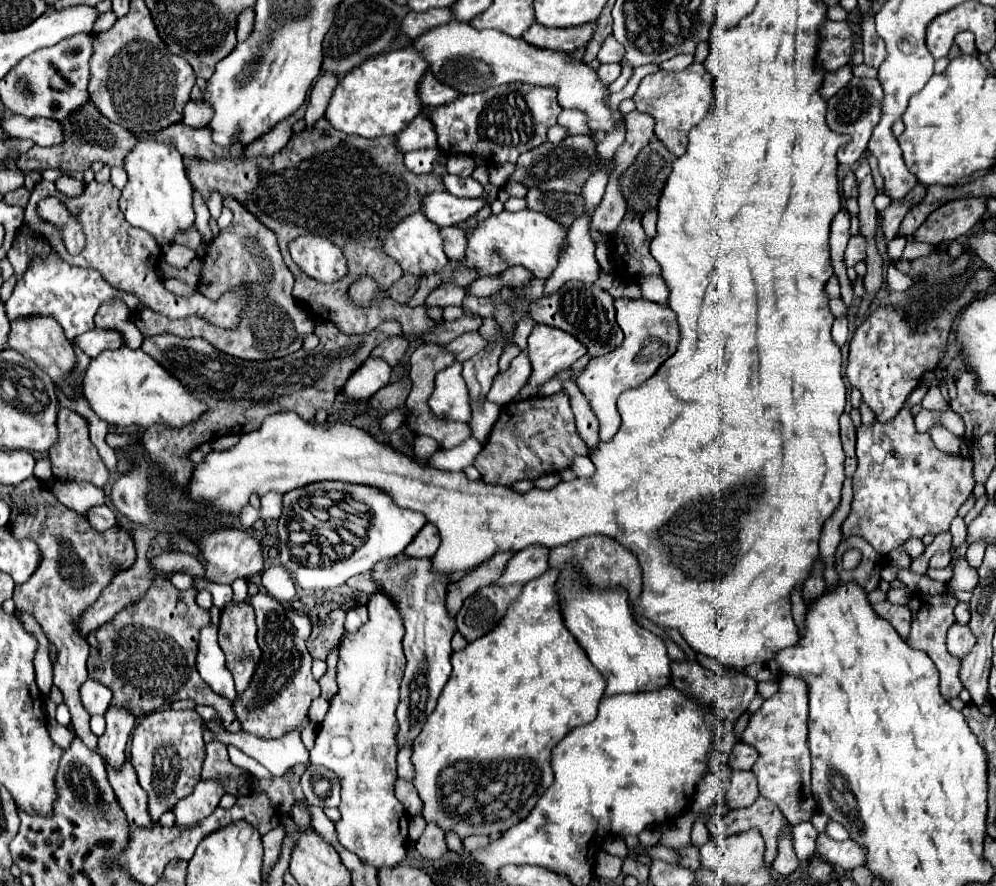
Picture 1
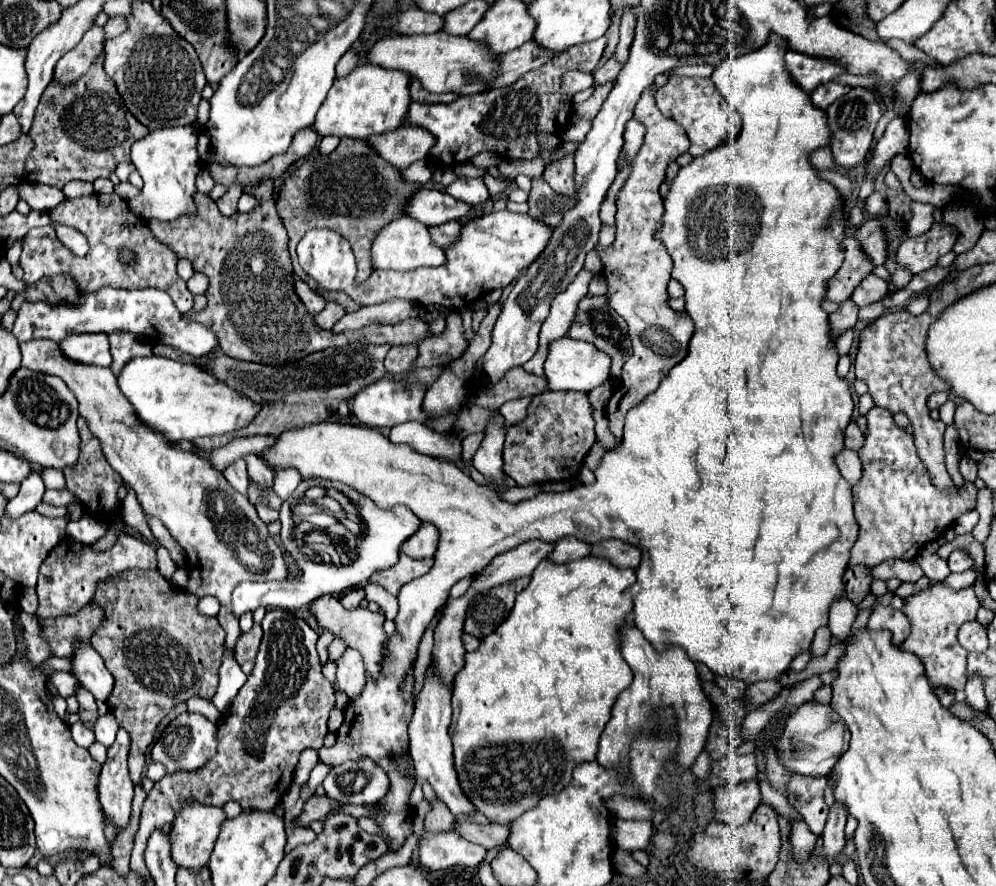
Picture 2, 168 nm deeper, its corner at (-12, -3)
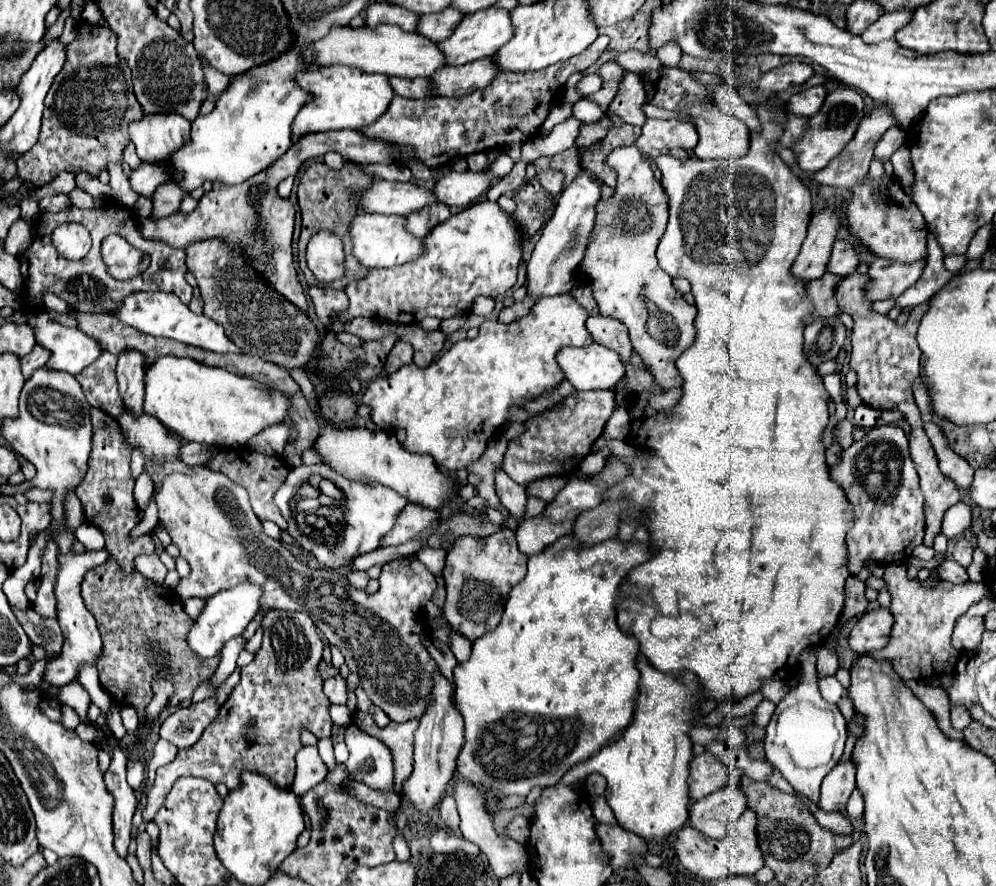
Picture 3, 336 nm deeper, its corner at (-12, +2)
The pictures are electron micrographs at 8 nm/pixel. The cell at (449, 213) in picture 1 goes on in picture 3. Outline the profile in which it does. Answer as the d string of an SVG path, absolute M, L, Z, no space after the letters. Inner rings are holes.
M374 181L372 187L362 193L360 207L368 213L382 215L402 215L408 217L414 211L440 203L432 189L420 187L416 183L396 183L396 181Z

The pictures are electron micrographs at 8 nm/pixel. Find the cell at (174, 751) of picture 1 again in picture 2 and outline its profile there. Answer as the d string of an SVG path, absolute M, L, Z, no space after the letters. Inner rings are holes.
M182 712L160 734L158 742L152 746L150 756L154 762L162 762L168 772L178 772L178 770L196 770L204 766L214 752L216 752L216 724L202 714Z

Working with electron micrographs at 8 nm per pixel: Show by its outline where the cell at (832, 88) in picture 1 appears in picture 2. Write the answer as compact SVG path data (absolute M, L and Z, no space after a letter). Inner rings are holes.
M828 82L828 84L820 84L820 88L816 88L812 94L810 94L810 100L816 108L820 110L826 110L836 98L840 98L844 92L848 92L850 88L848 86L842 86L842 84L836 84L836 82Z

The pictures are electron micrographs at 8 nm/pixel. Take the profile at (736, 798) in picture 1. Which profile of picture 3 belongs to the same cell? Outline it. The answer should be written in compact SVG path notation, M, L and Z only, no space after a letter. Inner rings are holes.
M724 787L690 807L692 825L704 835L724 837L728 823L734 825L746 809L746 795L740 787Z

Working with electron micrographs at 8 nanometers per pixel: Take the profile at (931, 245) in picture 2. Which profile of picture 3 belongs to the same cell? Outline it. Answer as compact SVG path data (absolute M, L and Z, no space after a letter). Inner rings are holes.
M878 257L874 263L870 263L868 271L868 299L878 301L900 297L908 287L912 287L918 281L924 267L924 259L918 259L914 263L900 263L886 257Z

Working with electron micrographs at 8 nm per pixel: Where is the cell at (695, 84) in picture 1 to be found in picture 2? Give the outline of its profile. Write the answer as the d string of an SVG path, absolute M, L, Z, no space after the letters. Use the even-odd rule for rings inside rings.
M670 76L668 84L656 92L656 106L662 116L678 122L690 138L690 154L702 156L702 152L710 152L712 148L724 144L730 136L738 136L740 128L732 120L732 112L728 102L720 96L710 78L678 78Z

